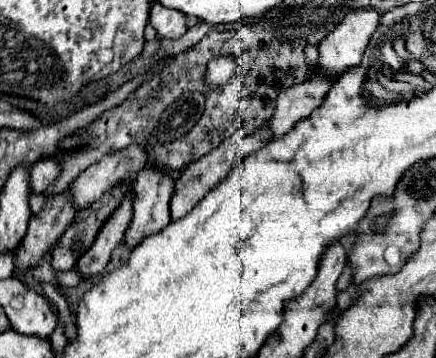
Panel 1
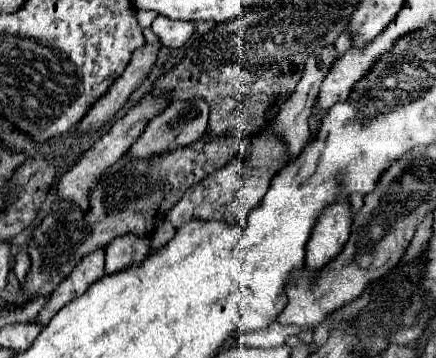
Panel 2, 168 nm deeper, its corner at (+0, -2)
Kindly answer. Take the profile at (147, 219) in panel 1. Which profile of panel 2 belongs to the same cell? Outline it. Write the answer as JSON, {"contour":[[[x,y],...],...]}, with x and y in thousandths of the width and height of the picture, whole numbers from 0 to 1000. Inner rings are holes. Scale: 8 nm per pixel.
{"contour":[[[280,654],[257,682],[243,687],[243,760],[261,765],[289,749],[294,737],[321,732],[344,704],[344,659],[312,659],[312,654]]]}

